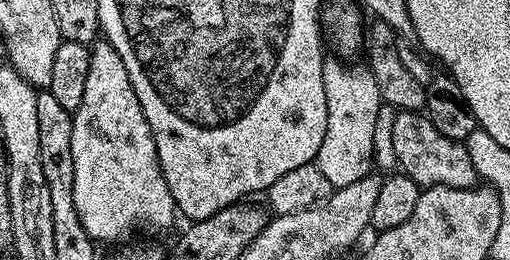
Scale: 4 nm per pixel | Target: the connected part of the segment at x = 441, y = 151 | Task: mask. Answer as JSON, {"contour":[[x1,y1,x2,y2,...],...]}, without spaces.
{"contour":[[397,111,393,126,394,154,399,171,404,172,414,182,420,185,421,189,433,188,434,186,454,186,455,188,475,188,478,184,478,177,474,170,474,162,470,162,470,154,463,142,446,138,446,134,433,126,427,115,420,112]]}

